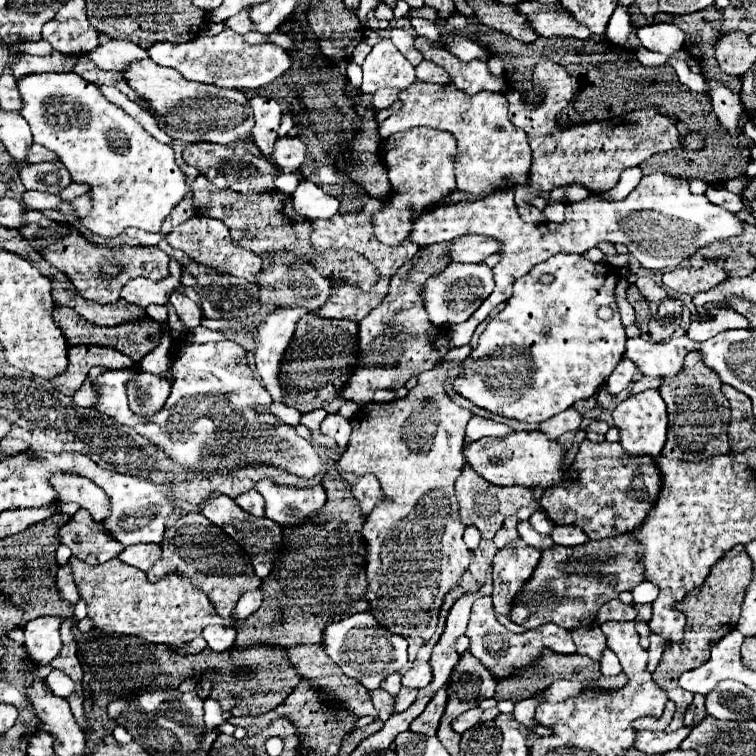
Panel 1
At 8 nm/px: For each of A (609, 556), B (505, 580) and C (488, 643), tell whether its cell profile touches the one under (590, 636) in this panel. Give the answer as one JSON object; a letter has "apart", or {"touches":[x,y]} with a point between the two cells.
{"A":{"touches":[582,626]},"B":"apart","C":{"touches":[572,637]}}

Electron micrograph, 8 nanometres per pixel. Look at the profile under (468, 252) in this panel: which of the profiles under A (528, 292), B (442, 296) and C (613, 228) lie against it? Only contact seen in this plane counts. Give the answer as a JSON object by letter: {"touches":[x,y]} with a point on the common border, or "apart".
{"A":"apart","B":{"touches":[465,262]},"C":{"touches":[481,235]}}

